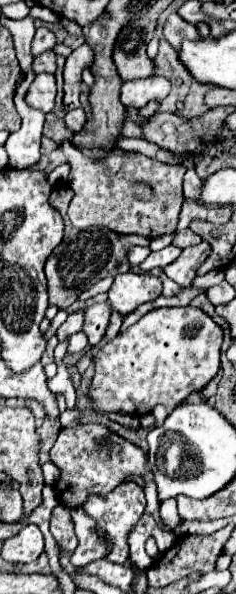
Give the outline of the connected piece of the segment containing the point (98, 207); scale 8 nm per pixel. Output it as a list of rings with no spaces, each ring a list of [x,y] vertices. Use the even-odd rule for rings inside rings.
[[[63,142],[61,152],[71,164],[69,188],[75,196],[69,204],[69,218],[75,228],[85,230],[89,226],[105,226],[117,234],[141,234],[147,238],[175,232],[183,202],[181,180],[185,166],[169,166],[141,154],[133,158],[127,154],[107,154],[103,160],[93,162],[71,142]],[[133,182],[145,182],[145,186],[153,190],[153,198],[137,198],[137,194],[133,194]]]

